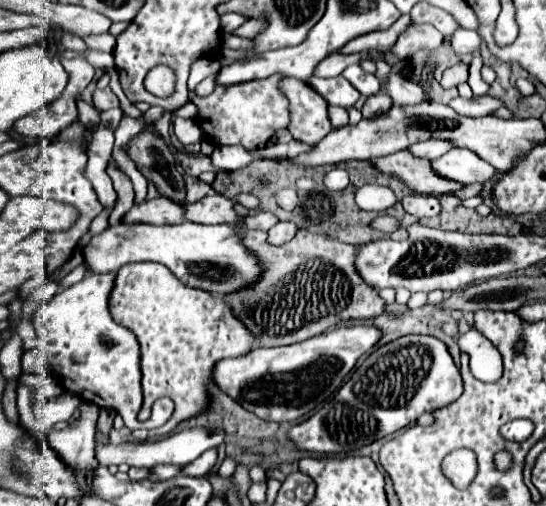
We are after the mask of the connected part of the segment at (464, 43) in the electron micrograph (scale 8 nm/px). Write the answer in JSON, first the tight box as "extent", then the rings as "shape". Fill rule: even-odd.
{"extent":[451,29,481,55],"shape":[[[459,29],[459,31],[455,31],[455,35],[453,35],[451,47],[455,49],[457,55],[473,53],[473,51],[477,51],[477,49],[481,47],[481,37],[479,37],[479,33],[475,33],[475,31]]]}

